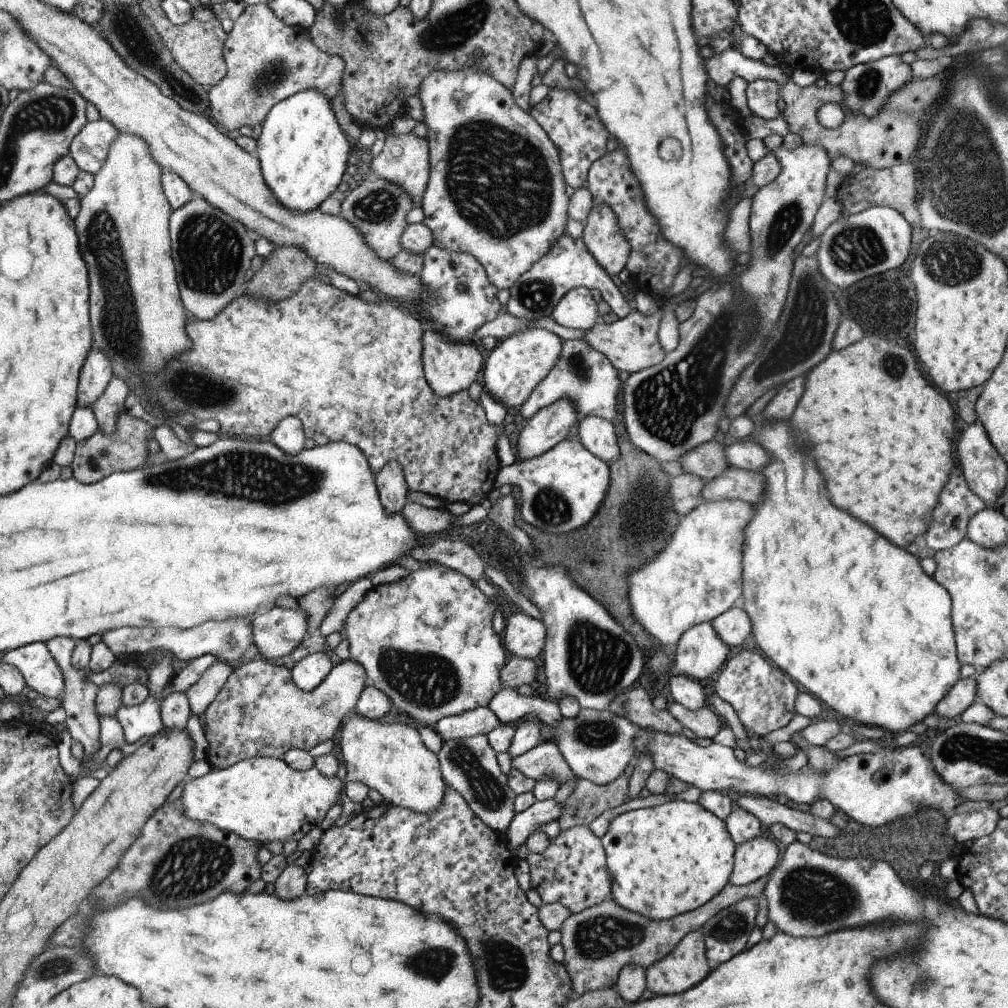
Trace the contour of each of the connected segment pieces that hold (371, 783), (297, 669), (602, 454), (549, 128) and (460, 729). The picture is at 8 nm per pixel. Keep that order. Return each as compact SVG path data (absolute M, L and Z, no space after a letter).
M351 713L350 718L342 723L340 731L340 746L342 758L346 762L347 776L352 781L365 784L369 789L378 790L386 803L395 807L414 809L429 813L437 809L444 798L445 788L448 787L439 770L437 754L432 752L422 740L420 733L412 725L402 722L379 722L356 713Z
M323 652L309 654L290 667L293 681L303 691L313 691L328 678L336 662L333 653L330 655Z
M585 416L577 426L576 437L585 449L601 458L608 466L620 454L619 437L614 431L614 425L601 416Z
M552 88L546 98L531 107L529 113L540 123L558 148L567 184L572 188L578 188L586 183L589 168L594 161L606 154L606 146L610 138L610 134L602 126L602 120L598 120L594 106L582 102L578 91Z
M476 707L441 718L434 726L434 730L442 735L444 741L449 741L460 737L487 735L498 726L498 722L498 718L490 709Z

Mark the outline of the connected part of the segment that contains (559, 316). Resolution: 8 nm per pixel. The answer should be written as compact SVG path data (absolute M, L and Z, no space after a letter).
M578 287L567 292L554 307L551 317L563 327L588 331L601 318L598 303L589 288Z

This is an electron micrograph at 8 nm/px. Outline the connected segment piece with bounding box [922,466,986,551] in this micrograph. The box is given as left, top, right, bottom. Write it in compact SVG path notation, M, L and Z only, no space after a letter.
M955 467L952 474L950 474L950 478L948 478L948 482L946 482L946 488L942 490L934 512L932 512L932 522L930 522L928 534L922 538L922 544L932 548L932 550L939 551L953 547L957 542L962 542L962 540L967 538L970 518L974 514L985 510L986 506L984 504L986 502L982 502L968 488L961 467Z

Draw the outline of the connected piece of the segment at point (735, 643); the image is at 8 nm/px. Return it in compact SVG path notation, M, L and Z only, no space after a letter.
M740 603L713 618L712 622L718 636L730 648L742 648L746 638L753 634L751 618Z

